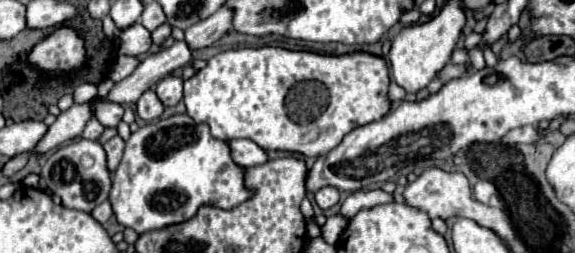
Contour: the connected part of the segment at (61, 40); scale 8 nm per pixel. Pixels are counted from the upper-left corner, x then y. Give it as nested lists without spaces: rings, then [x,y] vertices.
[[[68,26],[56,28],[54,34],[34,46],[28,60],[48,74],[76,70],[84,64],[84,40]]]

